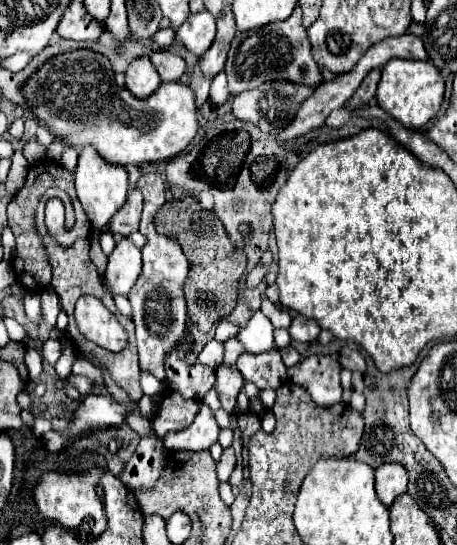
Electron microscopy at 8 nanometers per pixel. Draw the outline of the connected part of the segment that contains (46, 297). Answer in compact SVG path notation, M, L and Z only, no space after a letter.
M45 288L41 292L41 308L43 308L43 322L41 322L39 332L39 342L45 342L48 339L49 330L56 325L57 316L61 312L61 304L59 304L59 298L55 294L53 288Z

